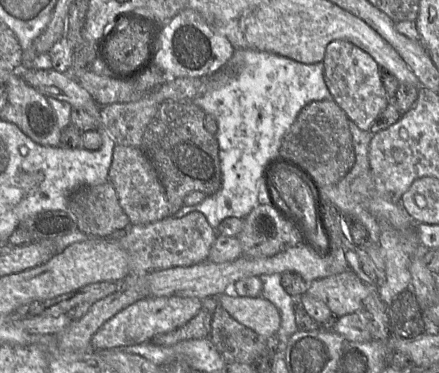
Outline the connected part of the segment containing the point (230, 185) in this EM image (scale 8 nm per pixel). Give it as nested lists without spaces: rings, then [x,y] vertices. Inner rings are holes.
[[[234,48],[234,53],[232,57],[220,70],[221,70],[220,73],[218,73],[215,77],[211,78],[211,89],[205,92],[204,94],[193,98],[191,102],[196,104],[200,108],[202,108],[205,114],[211,114],[212,116],[214,116],[215,120],[217,121],[217,132],[215,136],[219,146],[219,158],[220,158],[221,171],[222,171],[222,186],[217,193],[206,196],[206,198],[199,204],[187,205],[187,206],[183,205],[174,215],[172,215],[175,218],[180,218],[192,212],[199,212],[205,216],[207,222],[215,231],[216,231],[216,228],[224,219],[229,217],[244,219],[253,208],[259,205],[258,181],[262,176],[264,176],[264,178],[268,178],[267,172],[271,164],[273,164],[277,160],[283,160],[282,157],[278,156],[281,140],[283,136],[285,135],[285,133],[287,132],[287,130],[295,121],[300,110],[305,105],[313,101],[320,101],[320,100],[333,101],[333,97],[325,83],[324,66],[322,62],[318,62],[314,64],[305,64],[287,57],[283,57],[283,56],[271,53],[271,52],[252,50],[252,49],[235,49]]]

